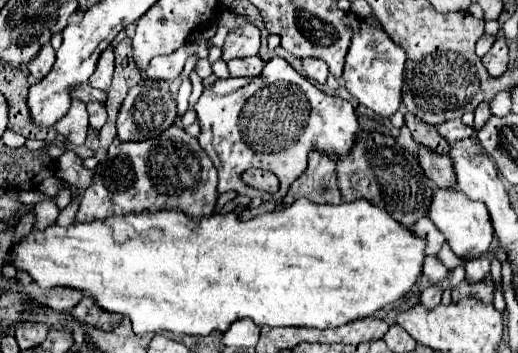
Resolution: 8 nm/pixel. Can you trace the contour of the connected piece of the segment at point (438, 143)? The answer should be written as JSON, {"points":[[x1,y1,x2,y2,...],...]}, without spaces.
{"points":[[406,114,406,126,410,128,412,138,414,138,418,144,422,144,422,146,426,146,426,148,430,148,430,150,434,150,434,152,442,152,442,154,448,156,450,142,448,142,446,138,440,138,436,126,430,126,430,124,418,120,418,118,412,116,412,114]]}

